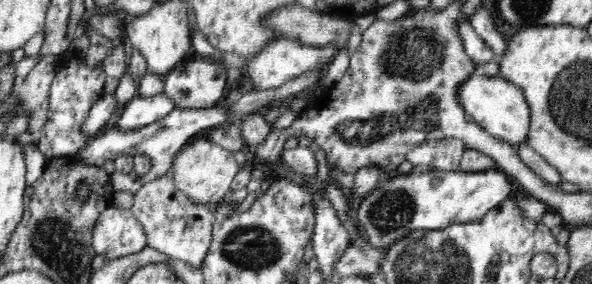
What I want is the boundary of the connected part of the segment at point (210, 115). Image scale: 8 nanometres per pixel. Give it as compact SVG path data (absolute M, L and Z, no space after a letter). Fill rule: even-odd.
M224 102L217 104L214 108L205 109L175 109L162 120L157 120L144 128L133 131L111 130L105 132L103 136L95 138L87 148L79 151L76 156L85 164L91 166L105 166L107 162L114 162L115 158L121 155L147 155L151 157L151 168L143 176L139 175L137 180L133 180L129 174L123 174L121 171L114 171L110 174L113 191L129 192L133 196L139 188L147 182L153 182L159 176L165 176L175 160L177 152L183 149L183 146L190 142L191 138L197 136L199 132L213 127L223 126L229 123L229 113Z

